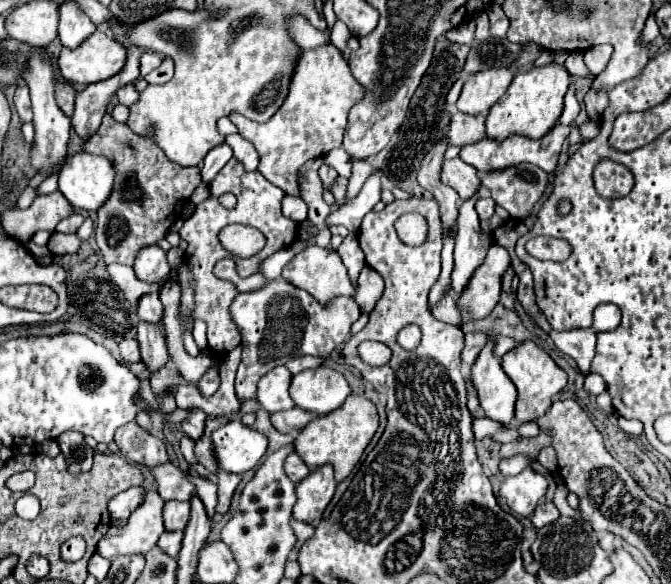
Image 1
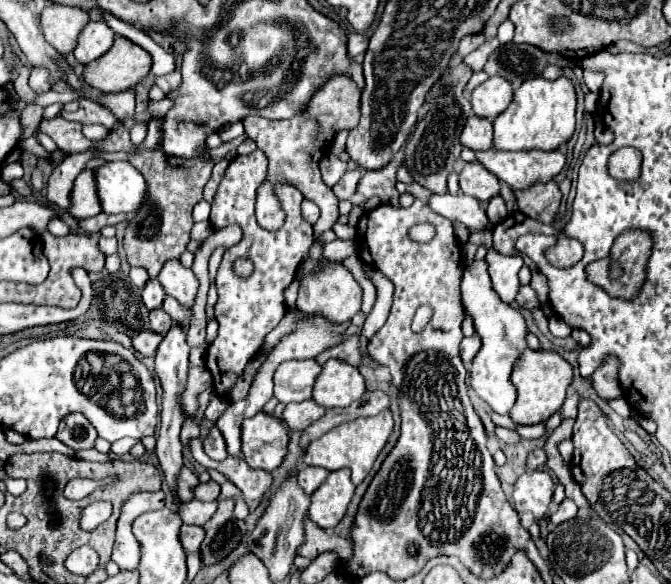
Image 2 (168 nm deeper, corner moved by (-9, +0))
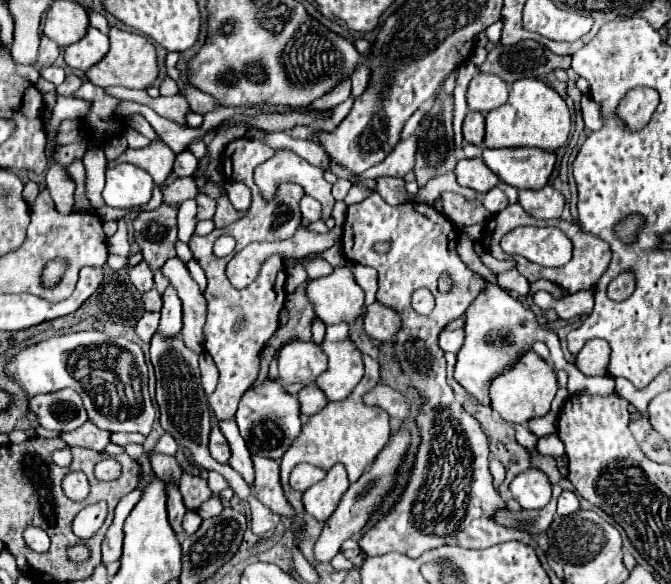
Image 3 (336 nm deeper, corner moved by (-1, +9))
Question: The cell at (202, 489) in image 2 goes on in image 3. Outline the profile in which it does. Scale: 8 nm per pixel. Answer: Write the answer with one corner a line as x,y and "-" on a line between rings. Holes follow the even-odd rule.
209,473
207,483
209,483
209,489
213,491
213,495
219,495
223,489
227,489
227,487
229,487
229,485
227,485
227,481
225,481
219,473

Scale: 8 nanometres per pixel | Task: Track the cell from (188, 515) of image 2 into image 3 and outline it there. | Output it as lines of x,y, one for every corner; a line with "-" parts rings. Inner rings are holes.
209,497
201,507
199,507
199,515
203,517
203,519
209,519
209,517
215,517
215,515
219,515
219,511
223,509
223,505
221,505
221,501
219,501
219,497

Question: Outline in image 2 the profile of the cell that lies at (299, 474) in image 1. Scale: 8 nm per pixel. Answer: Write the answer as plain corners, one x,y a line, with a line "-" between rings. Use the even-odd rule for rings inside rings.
305,466
299,476
297,476
297,482
299,486
303,488
303,492
307,496
311,496
323,482
325,478
329,476
329,470
323,470
323,468
313,468
313,466

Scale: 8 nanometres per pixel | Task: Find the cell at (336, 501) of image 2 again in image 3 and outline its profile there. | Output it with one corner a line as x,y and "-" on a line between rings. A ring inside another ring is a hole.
341,463
333,465
327,471
323,481
315,483
303,493
305,511
319,521
327,521
335,511
335,507
339,505
339,499
347,491
347,487
349,487
349,481
347,481
345,467

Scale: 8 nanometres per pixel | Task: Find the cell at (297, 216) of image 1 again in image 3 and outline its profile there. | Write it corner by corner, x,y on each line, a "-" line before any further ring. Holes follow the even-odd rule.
303,197
301,199
301,215
303,215
303,221
317,221
319,215
321,215
321,203
315,201
313,197

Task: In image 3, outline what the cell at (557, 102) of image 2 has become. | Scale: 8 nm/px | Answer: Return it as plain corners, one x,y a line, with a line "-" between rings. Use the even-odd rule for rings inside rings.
519,79
509,89
509,99
485,117
485,147
539,147
555,151
565,145
571,129
565,99
539,79

